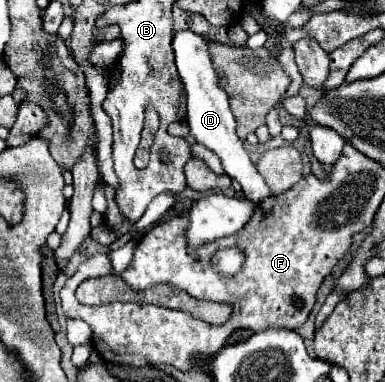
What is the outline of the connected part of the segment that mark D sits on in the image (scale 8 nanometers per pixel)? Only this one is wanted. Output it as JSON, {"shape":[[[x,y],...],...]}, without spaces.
{"shape":[[[188,29],[186,31],[174,31],[172,33],[172,49],[174,49],[174,57],[176,57],[178,75],[180,75],[182,83],[186,85],[186,91],[188,91],[188,119],[186,119],[186,123],[190,127],[190,135],[196,139],[196,143],[208,147],[212,153],[218,155],[224,171],[242,185],[246,199],[250,199],[254,203],[262,203],[262,199],[270,197],[272,193],[266,187],[264,179],[258,175],[258,171],[256,171],[254,163],[250,161],[242,141],[236,135],[236,119],[232,115],[228,97],[220,89],[218,77],[212,69],[210,55],[208,55],[208,41],[202,39],[200,35],[188,31]]]}

